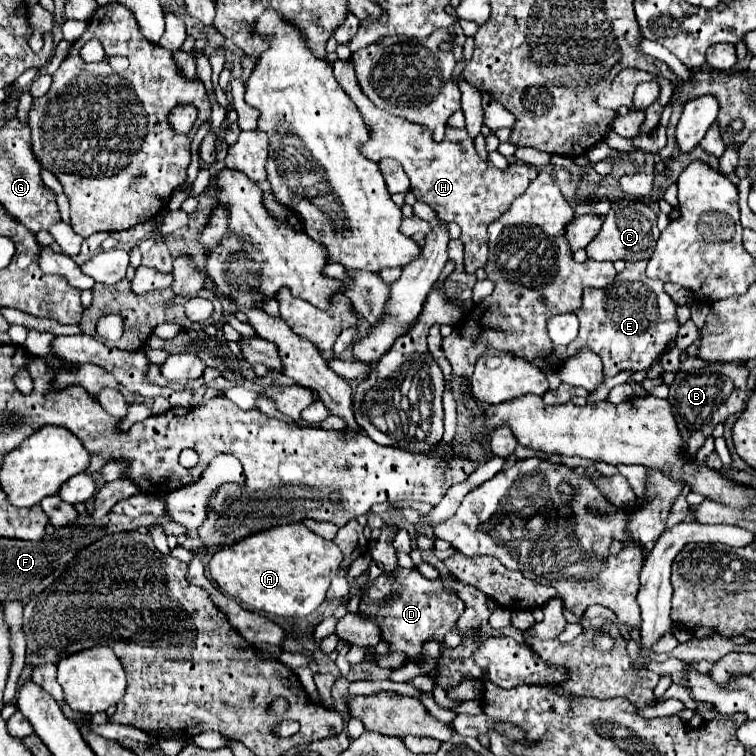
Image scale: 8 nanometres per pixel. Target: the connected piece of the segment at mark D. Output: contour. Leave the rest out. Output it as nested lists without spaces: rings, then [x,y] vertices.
[[[399,567],[395,581],[389,581],[383,575],[375,579],[363,597],[359,611],[361,615],[375,619],[381,629],[381,639],[391,643],[389,651],[405,651],[409,659],[417,659],[423,643],[433,639],[443,643],[443,635],[455,629],[455,621],[465,611],[465,605],[451,589],[443,587],[441,579],[431,581],[416,573],[416,568]]]

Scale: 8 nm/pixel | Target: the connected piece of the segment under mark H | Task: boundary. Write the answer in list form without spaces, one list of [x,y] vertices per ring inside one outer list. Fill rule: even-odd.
[[[337,59],[333,63],[333,71],[337,83],[347,91],[367,121],[369,139],[361,145],[361,155],[377,163],[383,157],[399,161],[405,167],[417,201],[427,203],[443,221],[455,221],[461,227],[461,241],[465,243],[465,273],[475,273],[479,267],[485,267],[487,225],[505,213],[515,197],[525,193],[529,183],[537,177],[537,169],[525,163],[513,163],[507,171],[499,171],[491,161],[485,161],[477,155],[467,129],[455,129],[447,125],[443,141],[437,143],[427,127],[405,121],[391,113],[383,113],[383,109],[375,107],[373,101],[361,91],[351,59]]]

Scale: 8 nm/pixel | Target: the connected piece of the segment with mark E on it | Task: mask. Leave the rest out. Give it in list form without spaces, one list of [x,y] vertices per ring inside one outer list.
[[[647,261],[627,263],[625,271],[621,271],[611,285],[607,285],[603,289],[585,289],[583,291],[583,305],[575,313],[579,317],[581,329],[579,329],[577,339],[571,341],[571,345],[567,347],[567,355],[575,353],[575,349],[587,345],[601,357],[603,375],[613,377],[619,371],[645,371],[669,349],[671,341],[675,341],[679,337],[679,327],[681,327],[677,321],[677,305],[663,291],[663,285],[665,285],[663,281],[645,277],[645,273],[643,273],[645,265],[647,265]]]

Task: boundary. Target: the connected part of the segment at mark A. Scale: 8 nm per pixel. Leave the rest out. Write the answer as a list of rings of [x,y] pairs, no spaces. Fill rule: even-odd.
[[[287,523],[247,535],[241,541],[215,551],[209,561],[209,571],[223,593],[237,597],[253,611],[273,613],[281,617],[307,617],[325,601],[325,593],[331,585],[331,579],[337,575],[341,561],[341,549],[333,541],[315,535],[303,523]]]

